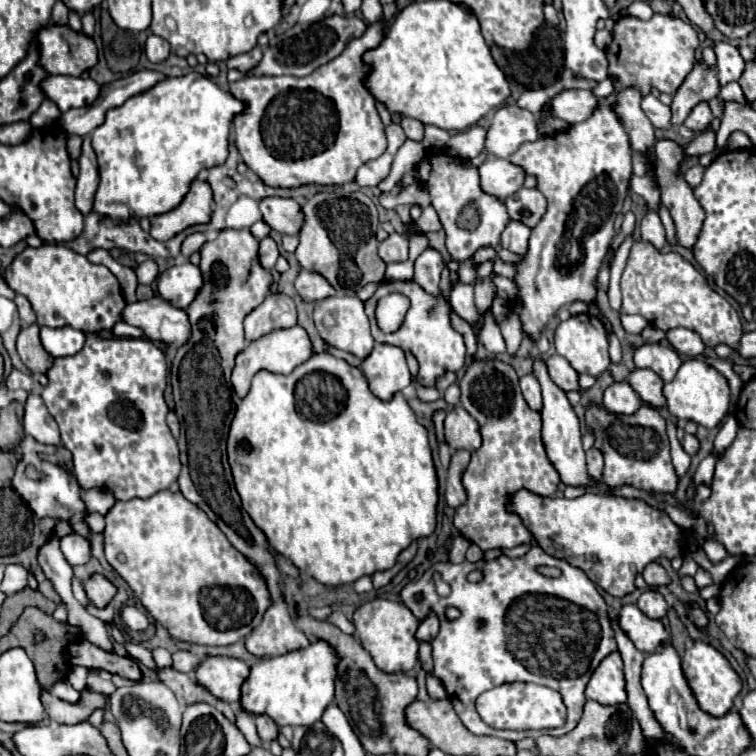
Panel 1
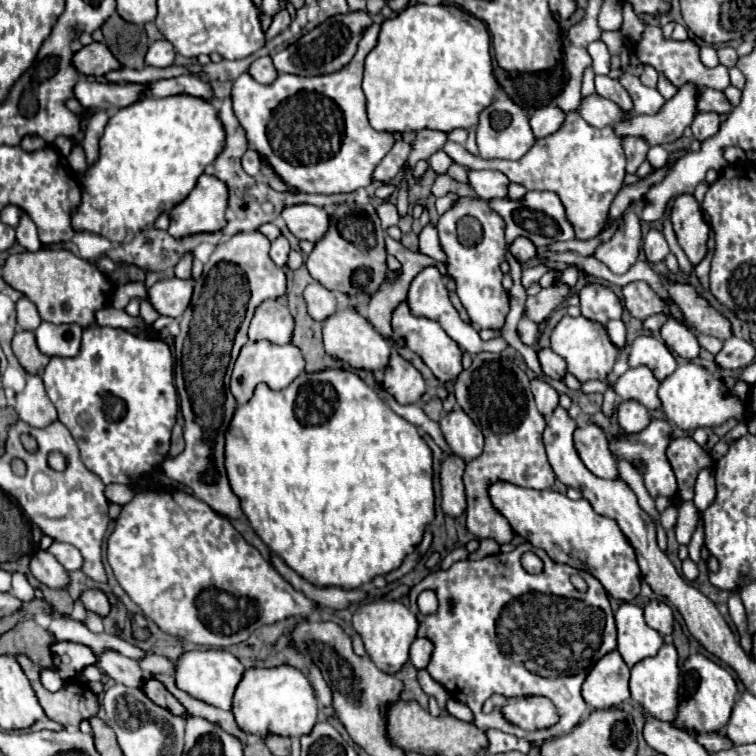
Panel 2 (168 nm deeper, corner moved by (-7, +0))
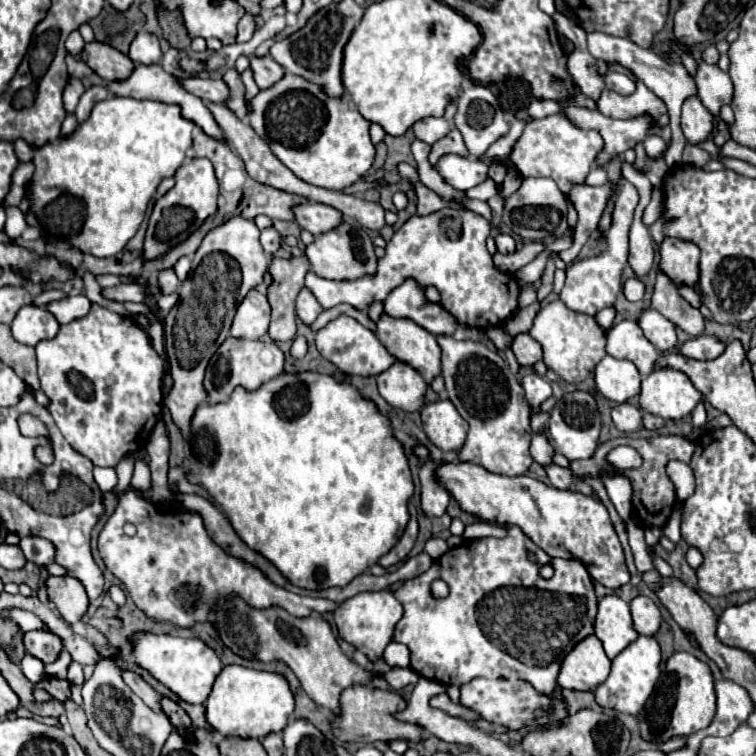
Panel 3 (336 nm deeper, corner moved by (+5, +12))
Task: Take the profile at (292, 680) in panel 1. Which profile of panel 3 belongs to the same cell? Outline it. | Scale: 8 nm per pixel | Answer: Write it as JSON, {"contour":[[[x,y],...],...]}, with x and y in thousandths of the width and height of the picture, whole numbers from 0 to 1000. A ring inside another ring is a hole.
{"contour":[[[296,881],[278,921],[272,923],[272,955],[294,974],[349,976],[370,968],[389,942],[389,921],[370,892],[344,889],[323,881]]]}

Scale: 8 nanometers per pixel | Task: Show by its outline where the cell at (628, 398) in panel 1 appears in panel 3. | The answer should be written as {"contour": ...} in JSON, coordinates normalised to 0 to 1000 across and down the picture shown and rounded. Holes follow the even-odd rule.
{"contour":[[[831,532],[817,534],[810,542],[810,556],[812,556],[812,563],[820,571],[828,571],[828,574],[844,571],[849,566],[849,545],[844,540],[839,540],[836,534],[831,534]]]}

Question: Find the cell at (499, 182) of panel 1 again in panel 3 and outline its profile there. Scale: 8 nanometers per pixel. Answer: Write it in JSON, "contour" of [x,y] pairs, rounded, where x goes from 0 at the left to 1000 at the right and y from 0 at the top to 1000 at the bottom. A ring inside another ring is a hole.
{"contour":[[[587,204],[577,220],[587,241],[603,251],[619,251],[632,246],[635,241],[643,238],[643,228],[646,228],[646,217],[630,209],[611,209],[598,204]]]}

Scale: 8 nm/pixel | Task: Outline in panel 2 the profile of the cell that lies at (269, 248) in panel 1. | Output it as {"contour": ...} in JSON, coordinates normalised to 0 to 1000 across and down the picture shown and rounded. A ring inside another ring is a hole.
{"contour":[[[368,312],[362,320],[360,320],[360,328],[357,328],[357,341],[362,344],[365,352],[376,352],[378,344],[381,344],[381,333],[384,333],[384,323],[376,312]]]}

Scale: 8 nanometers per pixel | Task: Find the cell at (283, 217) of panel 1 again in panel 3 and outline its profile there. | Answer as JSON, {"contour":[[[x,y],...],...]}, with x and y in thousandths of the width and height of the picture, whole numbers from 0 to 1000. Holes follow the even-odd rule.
{"contour":[[[407,267],[407,270],[392,272],[389,283],[392,283],[392,296],[402,304],[410,304],[415,312],[429,310],[452,296],[452,280],[431,270]]]}

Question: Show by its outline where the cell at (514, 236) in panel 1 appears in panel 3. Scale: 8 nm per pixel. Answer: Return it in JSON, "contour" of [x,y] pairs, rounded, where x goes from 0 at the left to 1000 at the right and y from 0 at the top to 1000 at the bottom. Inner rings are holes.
{"contour":[[[659,310],[653,317],[656,317],[656,328],[659,328],[661,336],[677,336],[677,333],[683,333],[683,320],[680,320],[677,312]]]}

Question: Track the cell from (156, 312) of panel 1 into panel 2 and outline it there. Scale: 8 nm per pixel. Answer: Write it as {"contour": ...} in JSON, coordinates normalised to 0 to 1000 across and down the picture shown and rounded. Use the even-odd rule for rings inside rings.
{"contour":[[[135,407],[127,413],[127,426],[130,431],[148,431],[148,434],[161,434],[161,437],[177,437],[188,431],[188,418],[172,418],[167,410],[153,410],[153,407]]]}

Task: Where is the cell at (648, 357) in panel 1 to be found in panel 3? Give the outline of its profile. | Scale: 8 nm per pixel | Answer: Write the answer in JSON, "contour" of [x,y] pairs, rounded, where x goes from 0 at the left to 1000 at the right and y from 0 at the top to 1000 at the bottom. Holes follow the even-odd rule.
{"contour":[[[823,423],[807,434],[802,466],[812,474],[839,479],[849,497],[857,497],[865,489],[873,471],[868,460],[857,455],[852,439],[847,439],[847,431],[839,423]]]}

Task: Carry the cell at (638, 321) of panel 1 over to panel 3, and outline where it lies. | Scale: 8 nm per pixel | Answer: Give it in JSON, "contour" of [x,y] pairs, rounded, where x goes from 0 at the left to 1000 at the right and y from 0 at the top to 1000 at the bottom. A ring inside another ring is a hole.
{"contour":[[[870,360],[868,370],[868,384],[862,392],[862,407],[878,415],[889,429],[902,434],[913,444],[926,444],[931,442],[931,421],[926,410],[915,407],[894,384],[889,370]]]}

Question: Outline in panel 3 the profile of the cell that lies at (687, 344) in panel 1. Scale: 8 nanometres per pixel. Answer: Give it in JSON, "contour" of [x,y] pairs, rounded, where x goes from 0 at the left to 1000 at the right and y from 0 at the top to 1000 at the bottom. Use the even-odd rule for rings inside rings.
{"contour":[[[862,407],[849,410],[849,415],[844,418],[844,431],[849,434],[852,444],[865,455],[865,460],[870,466],[889,463],[897,452],[892,429],[884,421],[878,421],[873,413],[862,410]]]}

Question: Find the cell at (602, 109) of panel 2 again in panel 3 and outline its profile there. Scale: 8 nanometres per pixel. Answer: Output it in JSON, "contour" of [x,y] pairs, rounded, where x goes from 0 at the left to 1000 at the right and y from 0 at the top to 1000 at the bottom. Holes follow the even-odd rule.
{"contour":[[[844,108],[841,122],[833,127],[799,119],[788,138],[791,138],[791,146],[807,156],[833,159],[844,153],[857,153],[862,156],[865,167],[884,164],[884,146],[881,146],[878,132],[870,130],[865,122],[860,122],[849,108]]]}

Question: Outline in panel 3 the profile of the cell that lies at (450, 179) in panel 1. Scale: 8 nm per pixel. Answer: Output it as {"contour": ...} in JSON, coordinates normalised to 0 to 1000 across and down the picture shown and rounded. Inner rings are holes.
{"contour":[[[587,275],[566,286],[542,286],[534,299],[521,310],[521,315],[511,325],[511,339],[500,344],[500,360],[497,365],[481,365],[468,373],[444,373],[444,370],[429,370],[418,365],[415,360],[405,362],[405,378],[415,389],[415,394],[423,399],[426,407],[439,407],[447,402],[463,402],[471,410],[487,410],[492,399],[508,399],[511,392],[529,378],[534,370],[545,368],[553,378],[574,378],[582,386],[582,402],[587,410],[593,410],[608,429],[622,434],[648,434],[661,431],[669,426],[685,407],[685,392],[688,392],[688,376],[680,370],[680,365],[667,362],[656,357],[651,349],[651,339],[643,331],[643,315],[648,310],[646,294],[627,283],[624,278],[598,278]]]}

